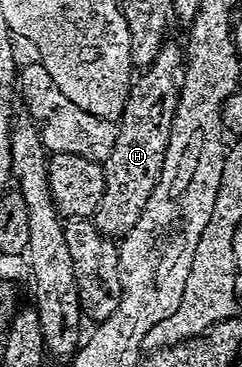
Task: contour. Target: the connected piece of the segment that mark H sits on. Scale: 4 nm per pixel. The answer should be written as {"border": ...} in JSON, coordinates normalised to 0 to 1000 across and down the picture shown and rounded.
{"border":[[[669,117],[640,169],[533,232],[525,278],[463,373],[467,406],[450,428],[426,436],[438,512],[393,580],[393,608],[434,643],[512,649],[558,605],[574,605],[574,583],[591,583],[607,540],[624,540],[632,512],[649,504],[674,463],[674,431],[690,420],[707,332],[731,297],[736,196],[752,174],[752,123],[744,131],[731,120]]]}

